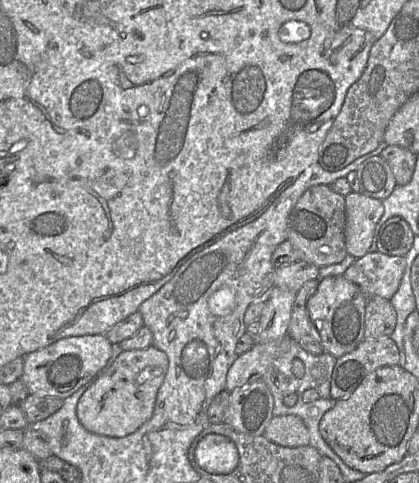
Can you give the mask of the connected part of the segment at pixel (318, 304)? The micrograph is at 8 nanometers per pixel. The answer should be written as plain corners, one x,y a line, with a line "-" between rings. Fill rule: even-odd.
342,275
325,277
318,282
315,292
307,301
307,312
320,335
325,352
339,358
363,341
366,303
367,297
361,289

